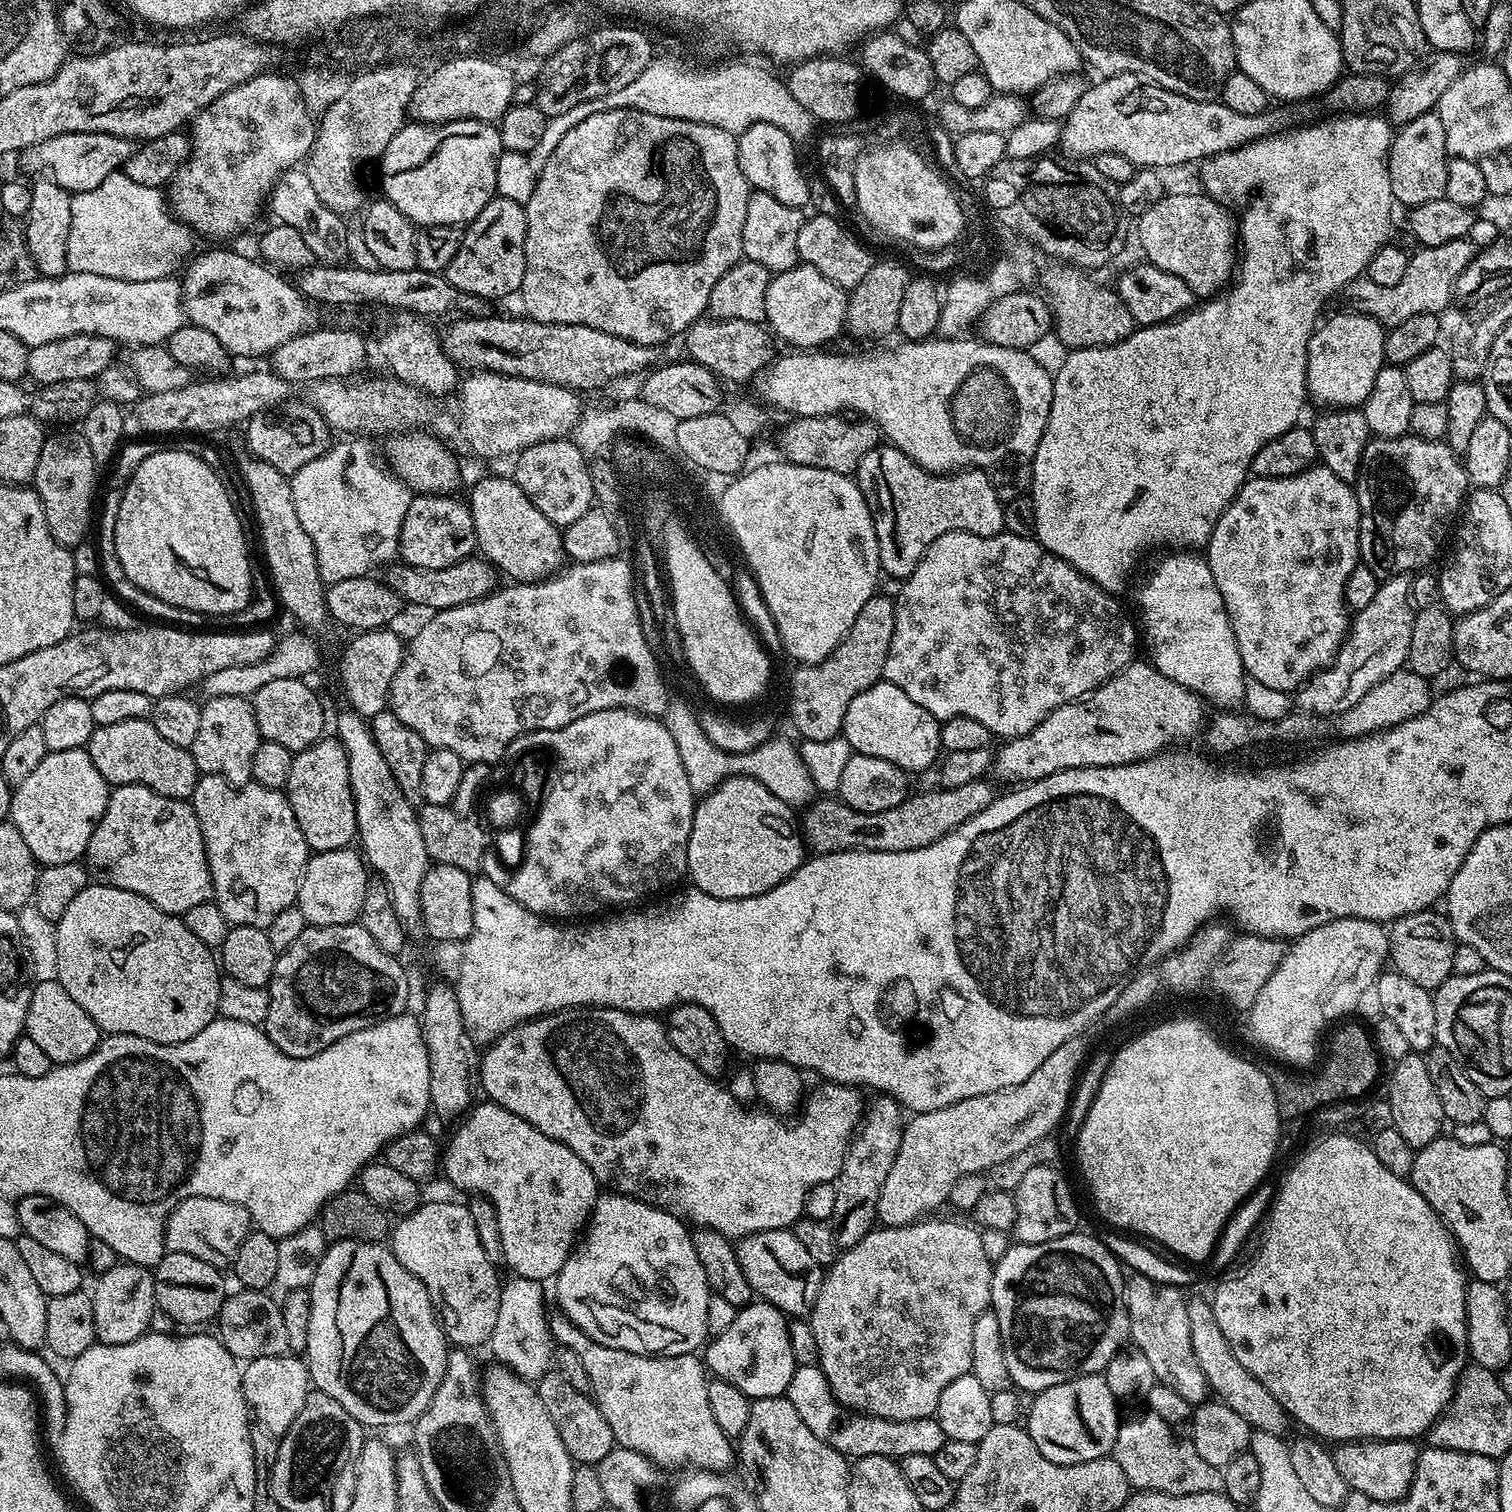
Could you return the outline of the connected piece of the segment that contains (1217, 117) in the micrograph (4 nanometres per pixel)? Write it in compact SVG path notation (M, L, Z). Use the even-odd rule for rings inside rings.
M1118 72L1114 76L1105 76L1097 81L1093 88L1091 85L1085 89L1078 106L1074 106L1074 110L1063 121L1059 147L1065 148L1069 157L1094 158L1098 154L1109 152L1122 154L1122 158L1130 158L1130 162L1140 168L1165 170L1164 168L1176 168L1179 164L1195 165L1209 156L1240 148L1249 140L1260 140L1264 136L1271 136L1273 132L1291 130L1301 122L1307 121L1307 116L1312 112L1311 103L1300 102L1295 106L1278 106L1282 108L1272 106L1268 111L1253 116L1234 114L1234 110L1230 110L1230 106L1222 102L1186 98L1129 72Z

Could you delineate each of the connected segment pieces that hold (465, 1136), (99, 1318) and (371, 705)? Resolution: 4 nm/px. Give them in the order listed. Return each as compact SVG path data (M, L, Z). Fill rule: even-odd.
M491 1102L483 1103L480 1105L477 1103L475 1106L469 1107L459 1123L455 1125L457 1128L453 1130L452 1137L448 1140L448 1145L446 1143L443 1145L442 1176L444 1172L445 1178L454 1187L461 1188L462 1191L468 1192L467 1194L479 1194L488 1197L488 1200L492 1203L494 1210L498 1214L498 1230L502 1234L503 1263L508 1263L513 1268L511 1271L515 1275L541 1282L551 1281L562 1270L566 1258L570 1255L572 1249L576 1247L578 1237L591 1217L592 1207L596 1205L596 1197L598 1195L596 1175L590 1170L590 1166L586 1166L586 1162L582 1162L582 1158L578 1158L578 1154L574 1154L574 1150L570 1150L562 1142L558 1142L554 1138L542 1134L542 1130L530 1126L530 1122L518 1118L518 1114L510 1114L510 1110L506 1110L502 1106Z
M119 1262L113 1269L95 1277L96 1289L91 1289L90 1295L94 1306L96 1338L99 1343L134 1342L149 1331L150 1318L157 1307L152 1274L152 1268Z
M392 630L362 632L353 637L345 646L344 658L340 662L340 684L348 699L347 707L362 717L370 718L389 707L388 691L394 682L394 674L398 674L404 661L406 644Z

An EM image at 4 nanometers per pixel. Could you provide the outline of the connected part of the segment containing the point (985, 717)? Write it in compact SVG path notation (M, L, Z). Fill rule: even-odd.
M951 532L942 534L922 554L918 566L908 575L908 579L899 585L900 593L895 593L896 613L894 614L894 634L890 638L890 654L886 654L886 666L883 679L889 684L898 686L906 694L906 698L914 698L918 706L922 706L930 715L938 720L965 716L974 718L974 722L982 722L992 731L993 737L1011 738L1025 736L1034 730L1054 710L1067 704L1083 701L1088 693L1101 688L1112 676L1133 663L1136 656L1136 640L1138 644L1138 628L1124 617L1115 595L1099 588L1090 578L1086 578L1070 562L1060 556L1050 554L1038 541L1030 536L1015 536L1009 532L999 532L997 536L975 536L969 532Z

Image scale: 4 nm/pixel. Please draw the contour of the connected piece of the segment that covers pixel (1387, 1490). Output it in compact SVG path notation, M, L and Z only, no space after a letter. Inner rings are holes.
M1346 1440L1335 1445L1332 1457L1334 1466L1338 1466L1351 1491L1366 1494L1366 1498L1374 1498L1378 1502L1394 1502L1401 1500L1412 1485L1416 1460L1421 1454L1421 1449L1416 1446L1416 1440Z

